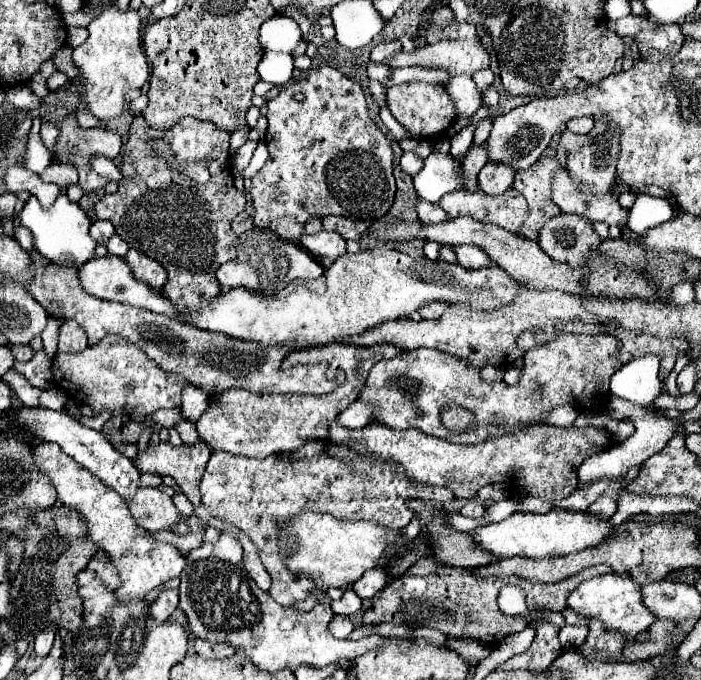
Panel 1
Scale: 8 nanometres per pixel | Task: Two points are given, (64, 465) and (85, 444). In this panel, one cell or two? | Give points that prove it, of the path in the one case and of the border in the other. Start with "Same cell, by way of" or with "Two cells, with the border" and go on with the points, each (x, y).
Two cells, with the border (43, 441), (58, 444), (64, 450), (64, 453), (67, 453), (73, 460), (76, 460), (84, 469), (92, 472), (98, 478), (98, 481), (103, 483)

